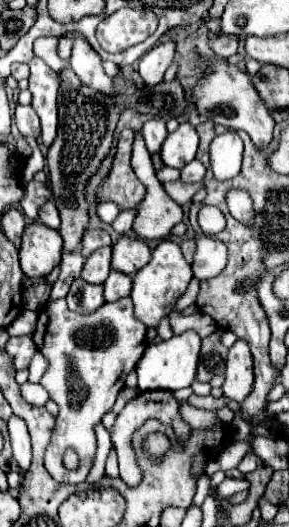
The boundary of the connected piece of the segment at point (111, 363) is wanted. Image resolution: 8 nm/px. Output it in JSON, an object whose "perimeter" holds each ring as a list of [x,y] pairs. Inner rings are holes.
{"perimeter":[[[128,296],[120,298],[118,302],[104,304],[92,314],[70,312],[66,306],[66,300],[54,300],[54,302],[46,304],[46,308],[40,312],[32,338],[34,338],[34,344],[38,346],[38,350],[50,362],[40,384],[48,390],[50,398],[60,406],[60,414],[56,418],[52,440],[50,440],[44,455],[44,466],[58,483],[80,484],[86,480],[86,476],[94,464],[94,454],[96,454],[96,432],[94,432],[94,428],[100,424],[102,416],[114,406],[118,392],[124,388],[124,378],[140,360],[140,356],[146,348],[144,336],[146,336],[146,326],[142,322],[138,322],[138,318],[134,316],[134,306],[132,306],[132,300]],[[66,448],[74,448],[78,452],[78,456],[80,456],[80,468],[78,470],[67,470],[64,467],[62,458]]]}

